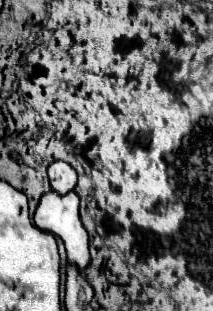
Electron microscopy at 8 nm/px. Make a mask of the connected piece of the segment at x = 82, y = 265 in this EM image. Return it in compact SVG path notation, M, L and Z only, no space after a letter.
M51 190L45 194L35 210L35 226L59 236L65 242L69 264L85 272L91 264L89 236L79 218L79 196L75 192L57 196Z

